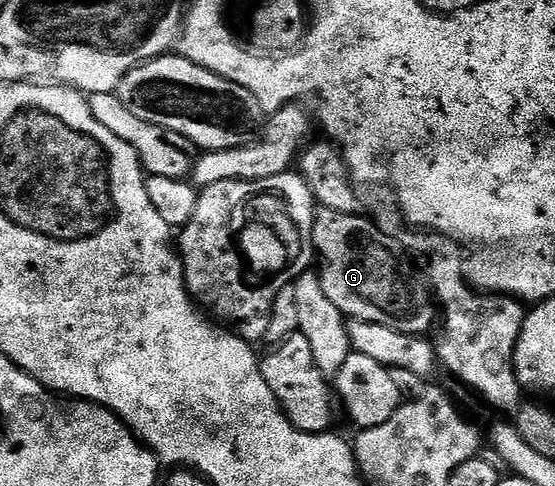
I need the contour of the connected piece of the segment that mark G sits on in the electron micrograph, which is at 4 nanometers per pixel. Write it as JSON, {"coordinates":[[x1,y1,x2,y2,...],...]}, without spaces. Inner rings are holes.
{"coordinates":[[329,208,317,211,312,238,319,259,320,256,324,259,324,272,319,273,322,290,345,317,378,326,390,326,390,330,398,330,402,334,428,334,432,323,435,320,437,323,438,308,434,303,433,293,422,283,417,269,410,263,408,253,397,240,382,234,380,227,367,216,335,212]]}

